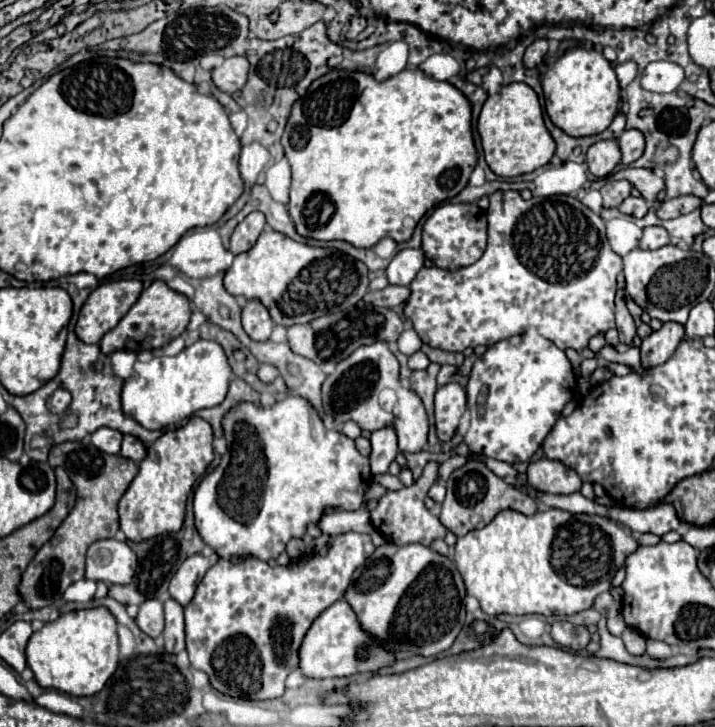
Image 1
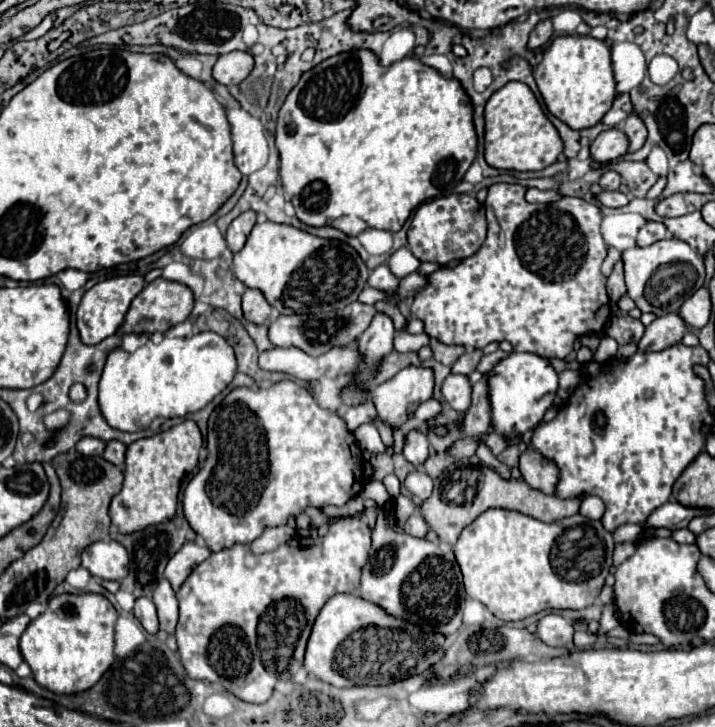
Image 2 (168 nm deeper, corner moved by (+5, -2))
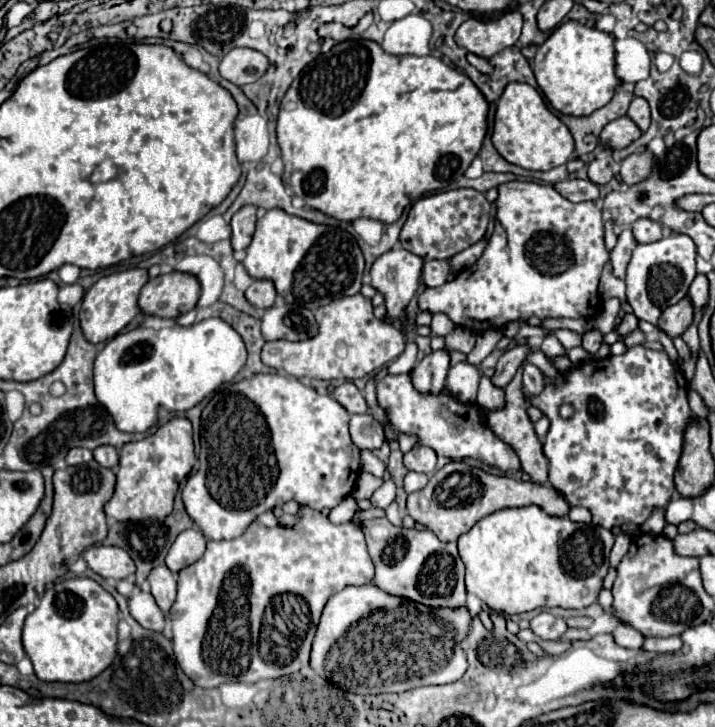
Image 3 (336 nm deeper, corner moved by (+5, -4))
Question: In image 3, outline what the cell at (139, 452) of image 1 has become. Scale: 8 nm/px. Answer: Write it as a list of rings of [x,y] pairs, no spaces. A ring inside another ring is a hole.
[[[101,446],[93,450],[93,458],[105,466],[105,468],[115,468],[119,464],[119,452],[113,446]]]

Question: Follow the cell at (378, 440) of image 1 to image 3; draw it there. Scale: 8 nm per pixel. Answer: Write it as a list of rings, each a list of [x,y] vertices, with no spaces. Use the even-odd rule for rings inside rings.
[[[445,348],[431,352],[423,360],[419,360],[413,368],[413,384],[417,386],[417,390],[439,394],[445,386],[449,362],[451,362],[451,354]]]

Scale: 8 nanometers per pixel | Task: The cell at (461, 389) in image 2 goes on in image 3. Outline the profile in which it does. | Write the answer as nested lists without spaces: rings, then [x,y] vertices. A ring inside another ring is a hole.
[[[459,362],[449,370],[447,388],[459,402],[475,402],[479,378],[481,378],[481,372],[477,366],[469,362]]]

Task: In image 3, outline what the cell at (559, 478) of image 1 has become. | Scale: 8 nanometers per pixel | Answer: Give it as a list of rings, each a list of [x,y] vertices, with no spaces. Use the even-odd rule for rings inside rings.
[[[524,365],[520,366],[515,374],[515,378],[507,384],[505,388],[505,394],[507,394],[507,406],[503,410],[497,410],[497,412],[491,412],[491,410],[483,410],[485,416],[487,416],[487,424],[493,428],[493,432],[505,440],[507,444],[511,444],[517,452],[517,456],[521,458],[521,468],[523,472],[527,472],[531,476],[533,482],[537,484],[545,484],[547,482],[547,458],[543,454],[543,444],[539,442],[535,430],[533,430],[533,422],[527,414],[527,400],[525,400],[525,394],[523,394],[523,382],[522,373]]]

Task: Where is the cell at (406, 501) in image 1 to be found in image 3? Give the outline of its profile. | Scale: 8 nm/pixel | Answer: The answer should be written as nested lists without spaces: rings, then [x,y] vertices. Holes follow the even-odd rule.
[[[517,344],[517,346],[505,350],[503,356],[501,356],[499,362],[497,362],[495,376],[491,378],[493,384],[497,384],[497,386],[507,386],[509,380],[513,380],[515,372],[519,370],[519,366],[527,360],[527,354],[529,354],[529,346],[527,346],[527,344]]]

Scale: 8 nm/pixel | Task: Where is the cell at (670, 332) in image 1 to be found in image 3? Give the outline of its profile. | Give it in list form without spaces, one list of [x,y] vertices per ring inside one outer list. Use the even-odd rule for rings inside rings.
[[[685,296],[685,300],[679,300],[677,304],[665,308],[657,328],[667,332],[671,338],[677,338],[677,336],[681,336],[691,326],[693,312],[695,312],[695,308],[693,308],[689,296]]]

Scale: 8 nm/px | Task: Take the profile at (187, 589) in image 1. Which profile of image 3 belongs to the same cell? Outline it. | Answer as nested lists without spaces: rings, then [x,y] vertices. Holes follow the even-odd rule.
[[[187,528],[173,542],[165,558],[165,564],[169,566],[171,572],[179,572],[183,566],[189,566],[193,560],[199,560],[203,556],[205,544],[207,540],[199,528]]]

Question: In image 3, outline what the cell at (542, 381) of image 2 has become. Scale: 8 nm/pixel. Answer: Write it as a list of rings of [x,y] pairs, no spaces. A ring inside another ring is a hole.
[[[525,364],[523,368],[523,390],[525,390],[525,396],[533,396],[533,394],[539,394],[545,386],[545,380],[543,380],[543,372],[533,366],[533,364]]]

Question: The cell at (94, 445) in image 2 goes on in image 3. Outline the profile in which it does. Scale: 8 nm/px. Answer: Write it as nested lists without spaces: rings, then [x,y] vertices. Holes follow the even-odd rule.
[[[71,448],[67,452],[67,456],[65,456],[65,462],[67,462],[67,466],[77,466],[77,464],[89,462],[91,458],[93,458],[91,450],[87,450],[87,448]]]

